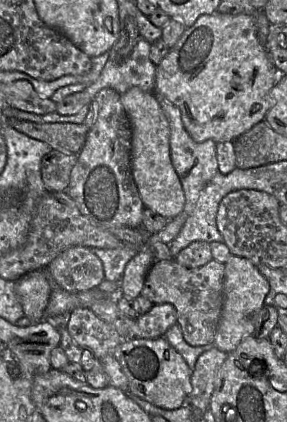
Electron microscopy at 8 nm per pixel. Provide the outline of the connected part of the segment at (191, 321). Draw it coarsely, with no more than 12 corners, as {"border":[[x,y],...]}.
{"border":[[155,261],[140,296],[172,304],[189,345],[213,345],[225,264]]}

